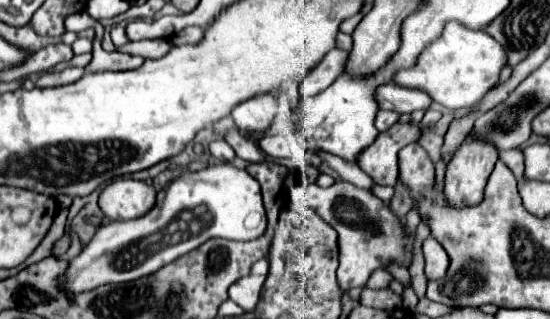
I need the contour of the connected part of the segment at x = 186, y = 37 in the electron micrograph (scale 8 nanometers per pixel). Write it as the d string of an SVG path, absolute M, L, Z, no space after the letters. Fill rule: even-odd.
M188 26L188 28L184 28L184 30L180 30L174 38L172 38L172 42L176 44L176 46L184 46L184 44L198 44L200 40L202 40L202 28L196 28L196 26Z

